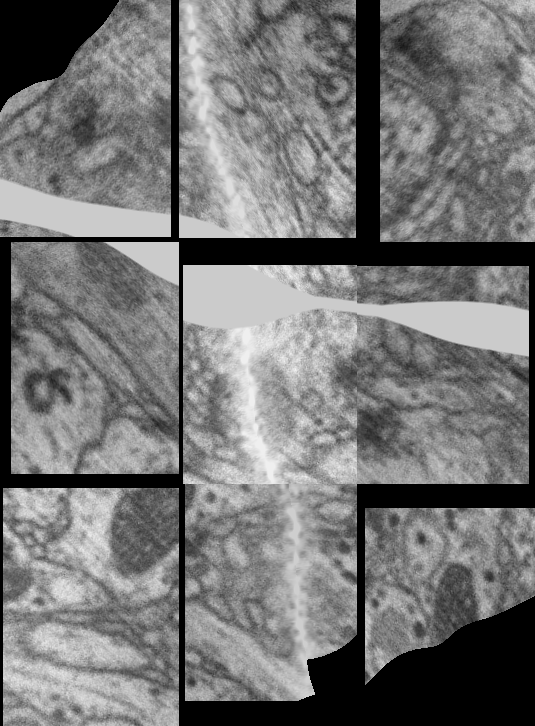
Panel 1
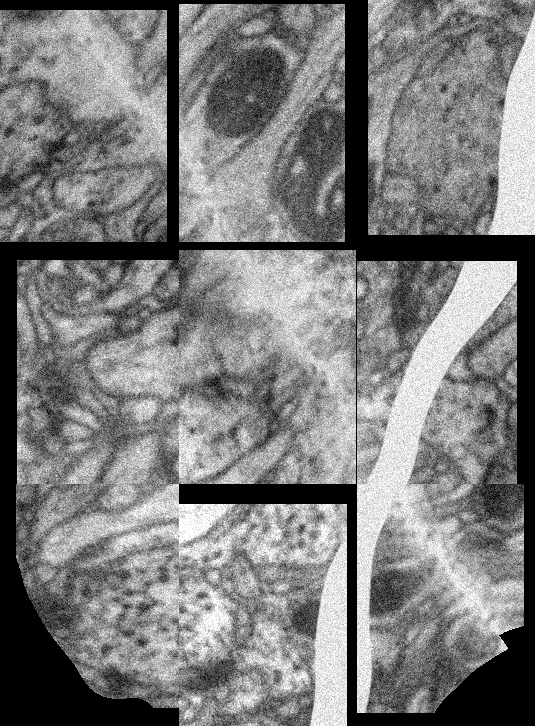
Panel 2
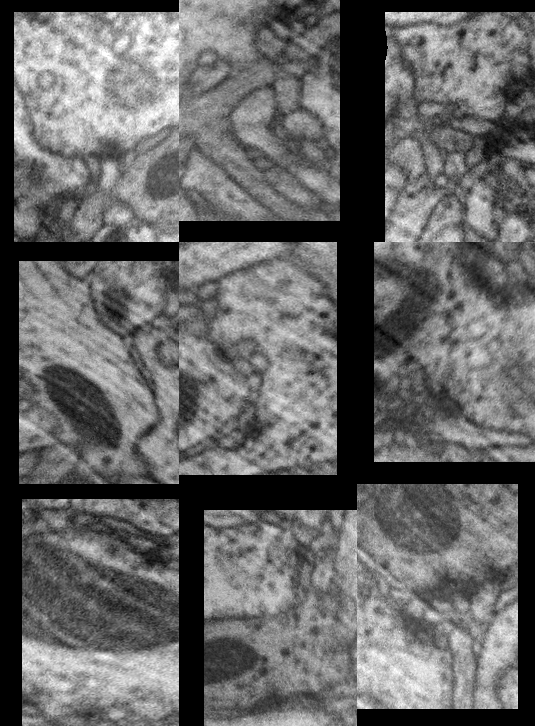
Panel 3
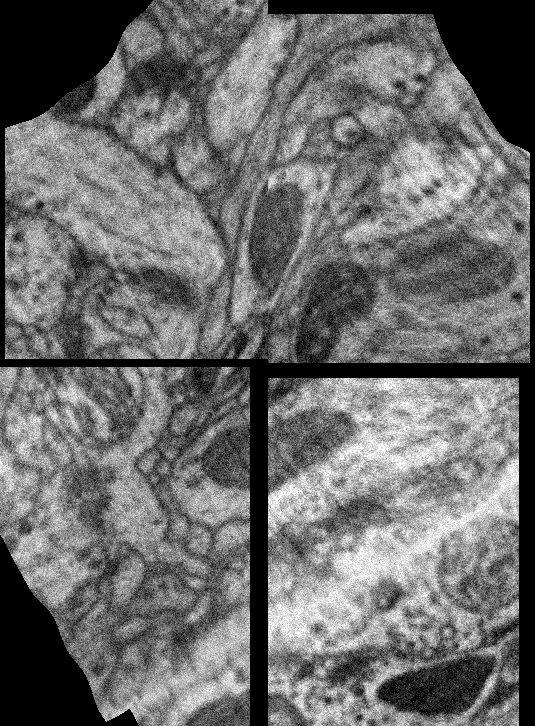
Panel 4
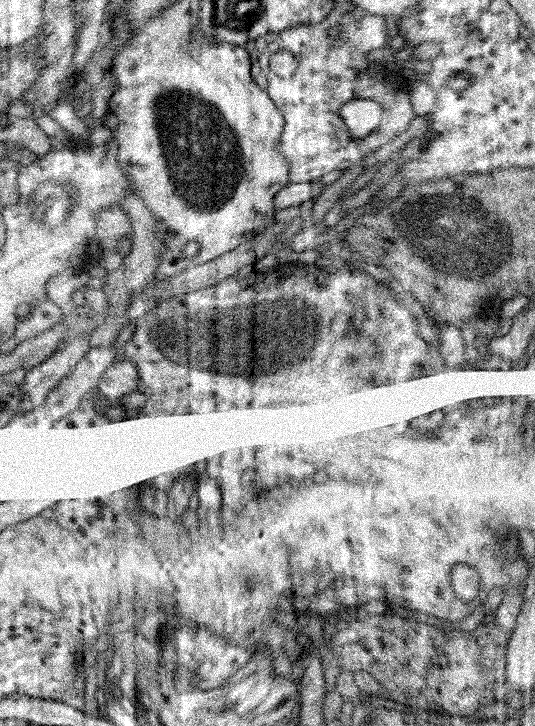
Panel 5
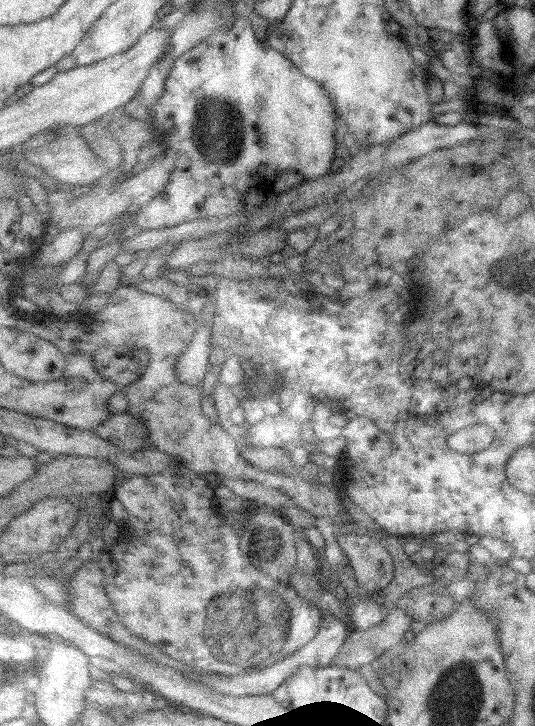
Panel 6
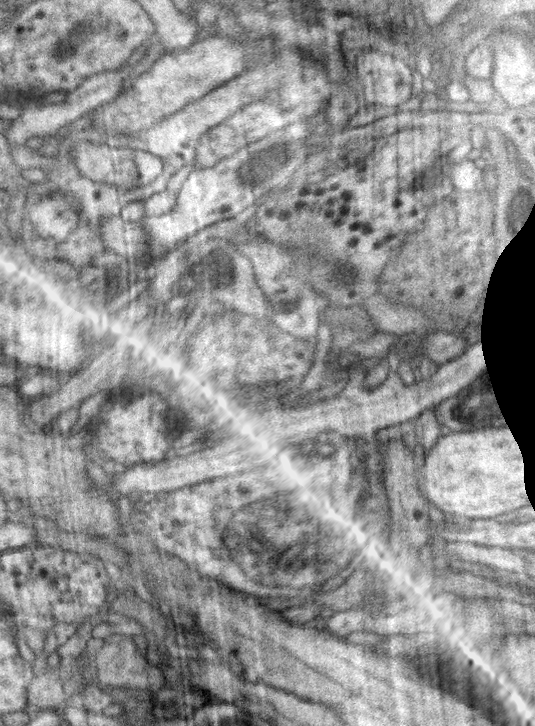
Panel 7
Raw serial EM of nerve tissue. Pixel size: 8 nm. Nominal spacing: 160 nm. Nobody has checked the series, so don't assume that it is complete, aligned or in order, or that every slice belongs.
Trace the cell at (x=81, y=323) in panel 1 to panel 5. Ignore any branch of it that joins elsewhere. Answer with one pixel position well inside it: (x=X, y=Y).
(x=293, y=194)

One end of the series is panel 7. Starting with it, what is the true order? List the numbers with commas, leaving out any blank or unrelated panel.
7, 2, 4, 3, 5, 1, 6

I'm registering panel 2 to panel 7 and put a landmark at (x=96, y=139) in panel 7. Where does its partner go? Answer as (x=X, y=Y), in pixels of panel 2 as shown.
(x=91, y=174)

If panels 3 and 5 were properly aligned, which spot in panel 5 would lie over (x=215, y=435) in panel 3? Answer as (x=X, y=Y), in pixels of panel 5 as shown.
(x=379, y=147)

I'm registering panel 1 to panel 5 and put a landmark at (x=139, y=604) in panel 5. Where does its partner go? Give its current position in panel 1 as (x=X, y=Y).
(x=511, y=401)

